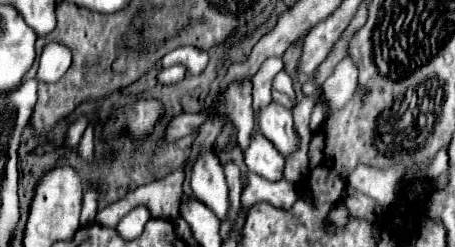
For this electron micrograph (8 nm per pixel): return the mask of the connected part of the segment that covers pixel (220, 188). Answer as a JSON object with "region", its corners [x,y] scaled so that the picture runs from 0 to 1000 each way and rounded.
{"region":[[[455,607],[424,664],[420,761],[437,818],[446,818],[486,899],[499,891],[503,866],[503,802],[499,802],[499,737],[486,680],[486,656],[468,607]]]}

